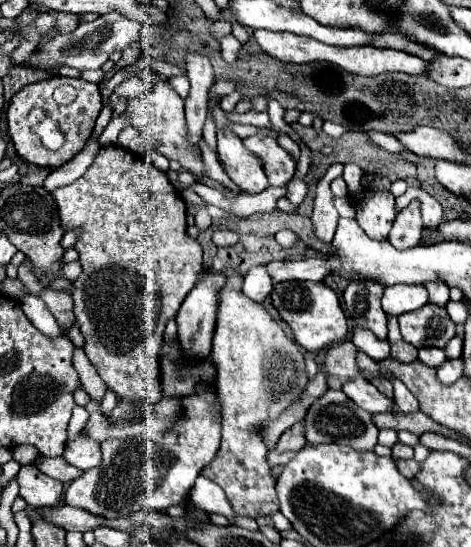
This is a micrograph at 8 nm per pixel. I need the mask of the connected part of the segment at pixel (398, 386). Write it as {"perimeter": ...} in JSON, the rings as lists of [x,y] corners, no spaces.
{"perimeter":[[[389,379],[393,385],[393,398],[398,406],[398,410],[403,413],[419,411],[419,403],[416,397],[399,381],[399,379]]]}

